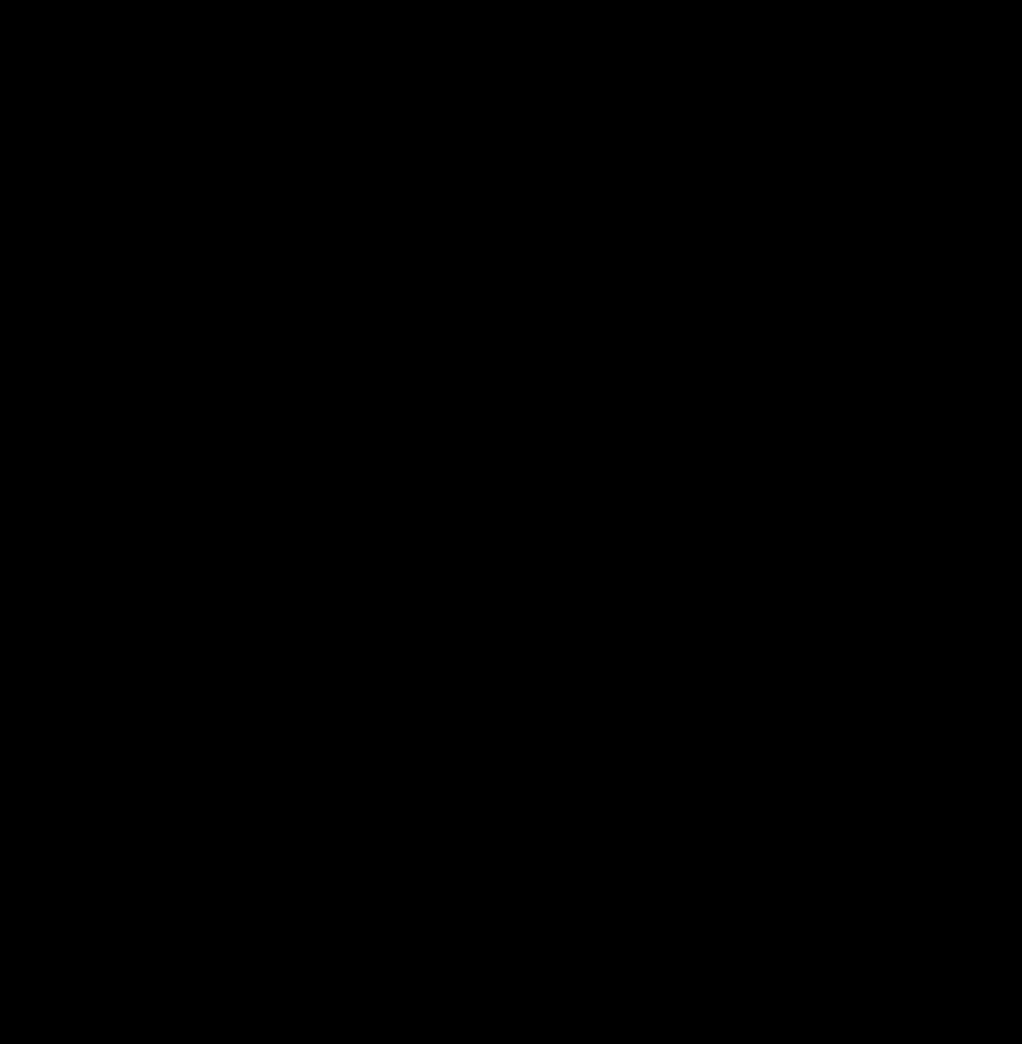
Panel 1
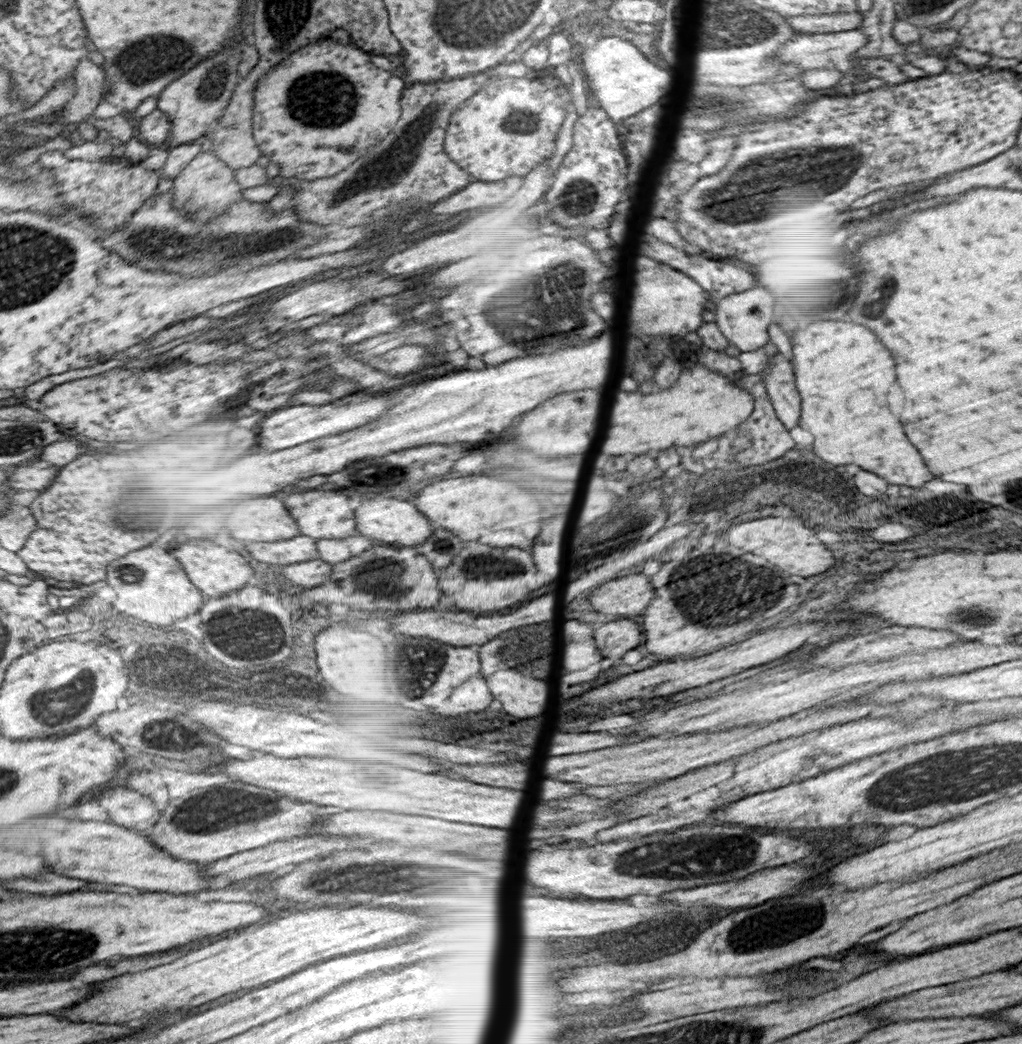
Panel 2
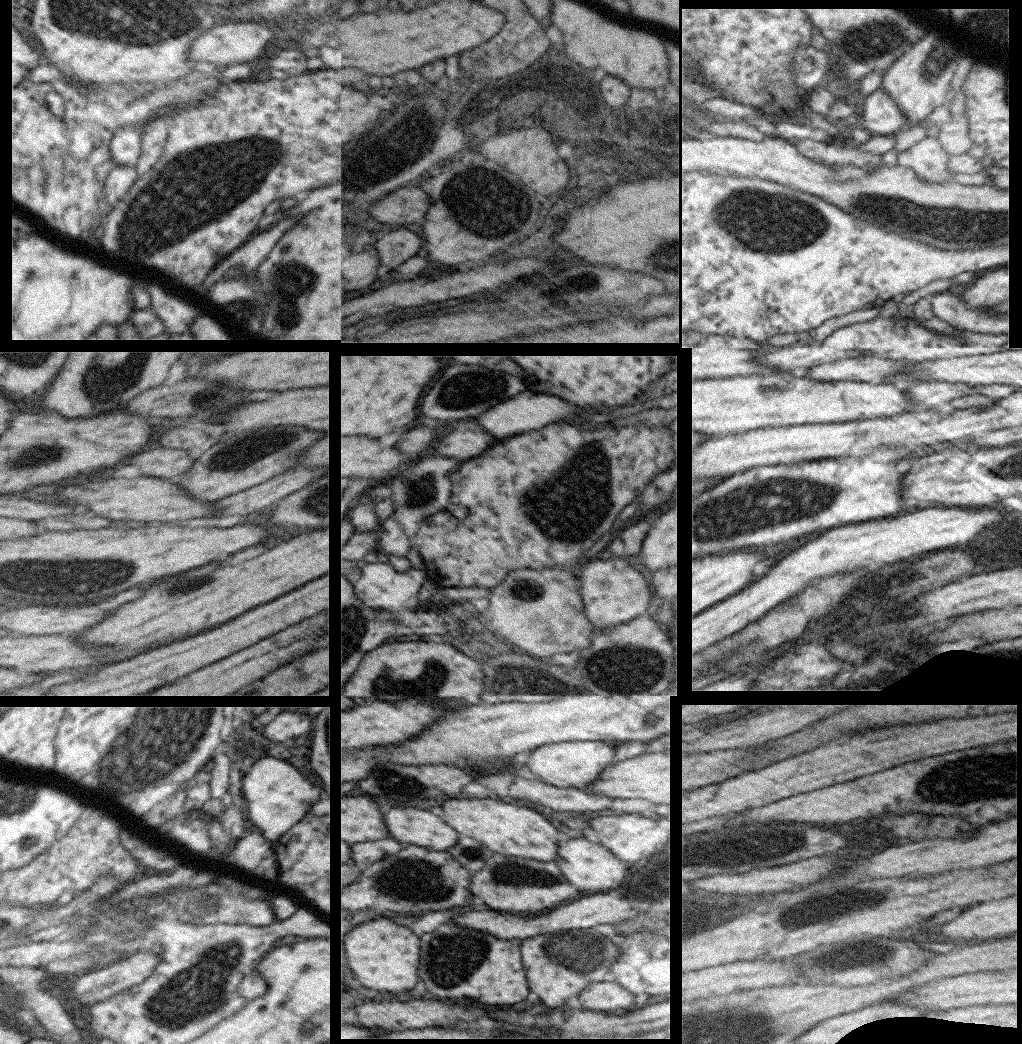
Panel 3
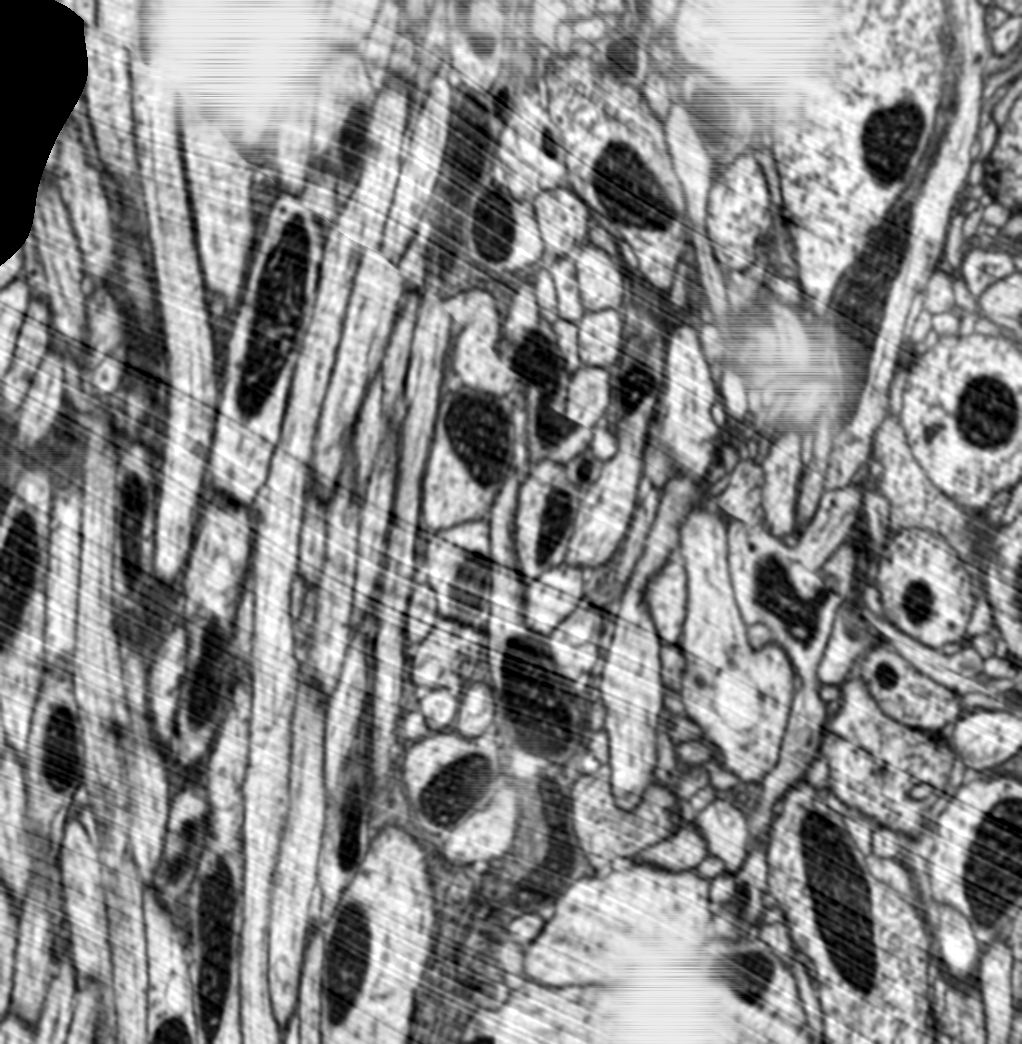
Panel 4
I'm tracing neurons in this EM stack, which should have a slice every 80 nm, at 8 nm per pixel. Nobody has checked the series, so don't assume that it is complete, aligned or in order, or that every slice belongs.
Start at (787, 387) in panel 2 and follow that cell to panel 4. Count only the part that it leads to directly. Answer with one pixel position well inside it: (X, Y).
(684, 850)

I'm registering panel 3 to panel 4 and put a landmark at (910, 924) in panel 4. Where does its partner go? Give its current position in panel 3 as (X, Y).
(203, 100)

